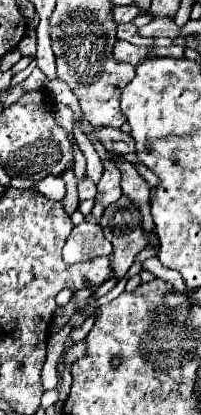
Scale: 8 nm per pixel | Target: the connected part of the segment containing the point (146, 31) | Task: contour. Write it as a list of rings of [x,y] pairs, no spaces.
[[[155,18],[150,24],[138,28],[138,34],[142,37],[167,37],[178,38],[178,32],[176,32],[176,24],[169,18]]]

